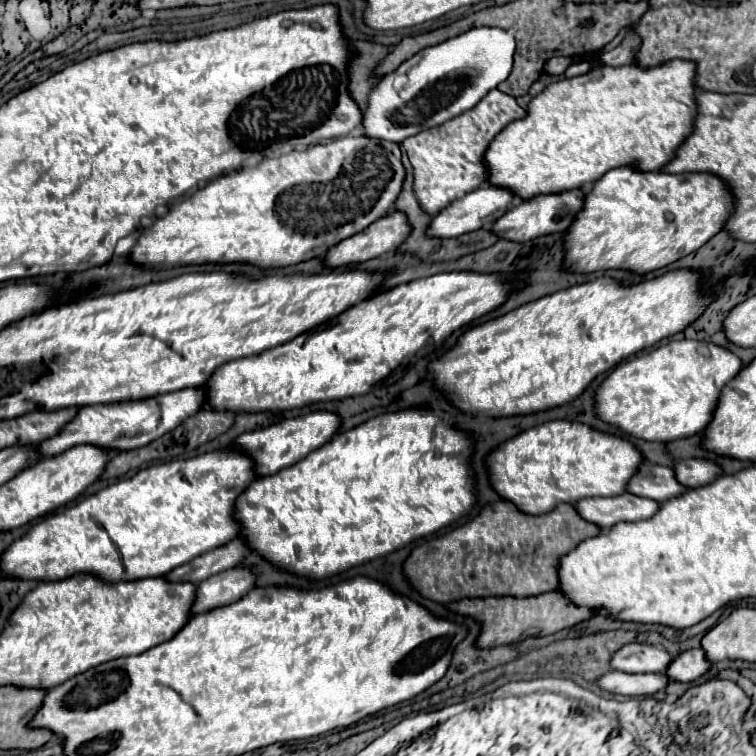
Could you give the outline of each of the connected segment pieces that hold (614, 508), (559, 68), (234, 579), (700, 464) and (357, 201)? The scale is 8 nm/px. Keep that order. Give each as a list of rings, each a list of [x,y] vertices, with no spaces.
[[[629,492],[609,498],[583,498],[575,506],[585,520],[599,524],[601,530],[609,530],[623,520],[635,522],[651,518],[659,510],[659,502]]]
[[[559,56],[559,58],[551,58],[551,60],[547,60],[547,64],[545,64],[545,72],[547,74],[563,74],[573,62],[577,62],[579,58],[563,58],[563,56]]]
[[[229,568],[197,584],[197,600],[193,604],[193,614],[205,612],[217,606],[237,602],[245,596],[257,582],[253,568]]]
[[[687,458],[675,464],[675,476],[687,488],[711,484],[721,474],[723,474],[721,466],[709,458]]]
[[[349,136],[303,152],[293,150],[285,156],[269,158],[257,166],[221,176],[183,202],[171,204],[165,216],[155,218],[155,222],[143,230],[129,256],[137,264],[161,270],[205,262],[253,262],[261,268],[297,264],[323,256],[333,244],[339,244],[385,216],[401,192],[403,180],[405,166],[401,162],[401,148],[397,142]]]

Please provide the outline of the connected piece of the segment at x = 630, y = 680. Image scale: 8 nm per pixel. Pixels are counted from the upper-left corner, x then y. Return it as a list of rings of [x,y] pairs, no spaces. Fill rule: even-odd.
[[[607,672],[601,676],[599,686],[613,694],[623,696],[653,696],[659,690],[665,690],[673,680],[665,674],[629,674],[629,672]]]

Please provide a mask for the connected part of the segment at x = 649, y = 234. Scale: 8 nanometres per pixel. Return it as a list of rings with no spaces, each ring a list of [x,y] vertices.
[[[621,166],[601,176],[585,196],[585,212],[577,216],[565,238],[565,264],[573,272],[627,268],[645,274],[699,250],[725,228],[735,198],[717,174],[641,172]]]

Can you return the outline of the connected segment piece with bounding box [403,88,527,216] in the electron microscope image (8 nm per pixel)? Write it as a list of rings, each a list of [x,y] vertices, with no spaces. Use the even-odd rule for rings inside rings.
[[[501,90],[489,92],[475,108],[455,116],[453,120],[419,132],[417,136],[409,136],[403,140],[407,148],[409,160],[415,168],[415,194],[419,204],[435,216],[439,210],[449,206],[453,200],[469,194],[471,190],[489,182],[485,152],[493,138],[513,120],[523,118],[527,112],[517,104],[517,100]]]

